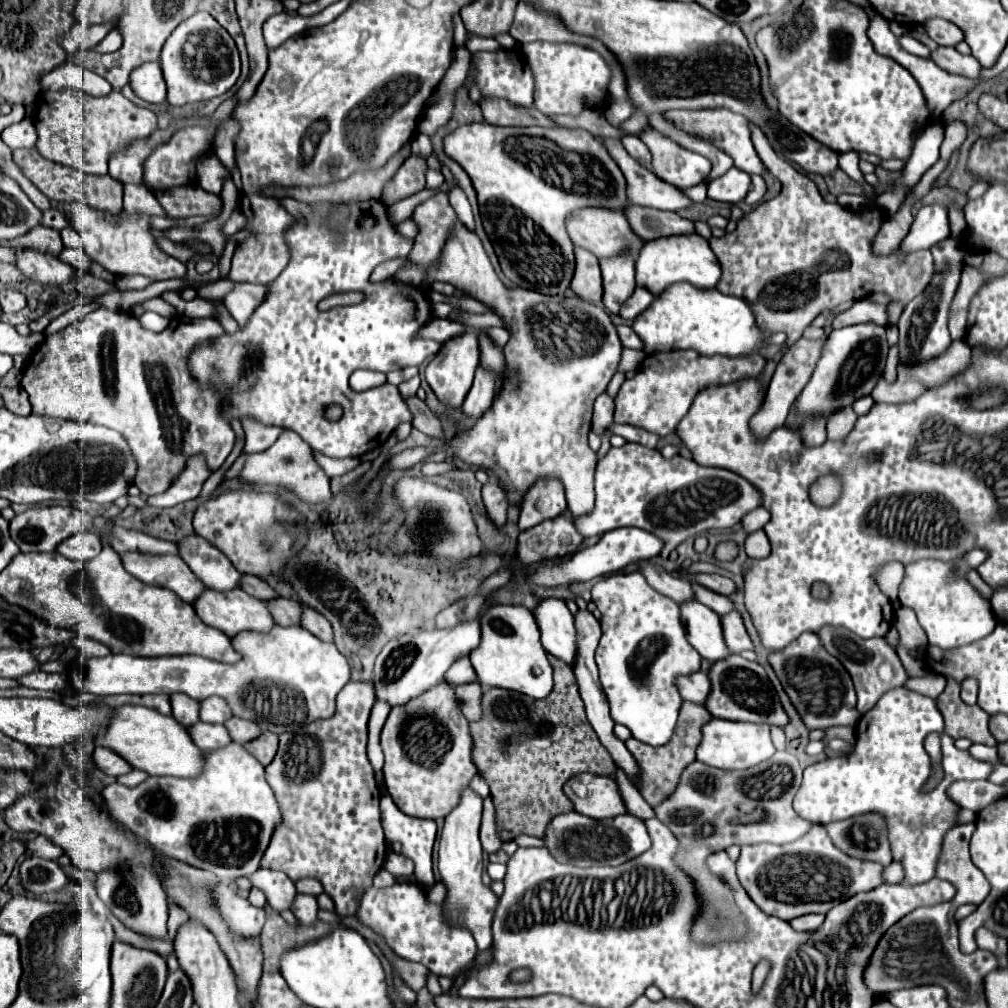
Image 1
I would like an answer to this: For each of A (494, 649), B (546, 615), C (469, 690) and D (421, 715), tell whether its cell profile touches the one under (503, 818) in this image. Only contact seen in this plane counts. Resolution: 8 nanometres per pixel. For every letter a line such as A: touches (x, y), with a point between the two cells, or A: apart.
A: touches (525, 693)
B: touches (560, 659)
C: touches (481, 708)
D: touches (471, 748)

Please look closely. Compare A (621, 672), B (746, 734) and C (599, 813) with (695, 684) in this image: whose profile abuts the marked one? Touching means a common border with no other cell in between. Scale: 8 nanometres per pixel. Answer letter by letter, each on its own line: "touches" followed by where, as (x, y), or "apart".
A: touches (677, 685)
B: apart
C: apart

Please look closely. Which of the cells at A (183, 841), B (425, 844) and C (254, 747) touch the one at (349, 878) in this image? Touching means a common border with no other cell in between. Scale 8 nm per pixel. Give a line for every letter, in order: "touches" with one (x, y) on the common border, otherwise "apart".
A: touches (280, 813)
B: touches (380, 819)
C: touches (276, 752)

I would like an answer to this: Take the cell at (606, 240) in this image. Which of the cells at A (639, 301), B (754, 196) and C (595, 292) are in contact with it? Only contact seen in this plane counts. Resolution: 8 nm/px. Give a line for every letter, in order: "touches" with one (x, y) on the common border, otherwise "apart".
A: apart
B: apart
C: touches (588, 251)

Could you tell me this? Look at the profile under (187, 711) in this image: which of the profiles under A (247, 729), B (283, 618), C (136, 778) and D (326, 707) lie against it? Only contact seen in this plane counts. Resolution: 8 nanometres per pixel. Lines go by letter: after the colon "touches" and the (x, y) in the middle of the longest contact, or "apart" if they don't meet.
A: apart
B: apart
C: apart
D: touches (186, 695)

